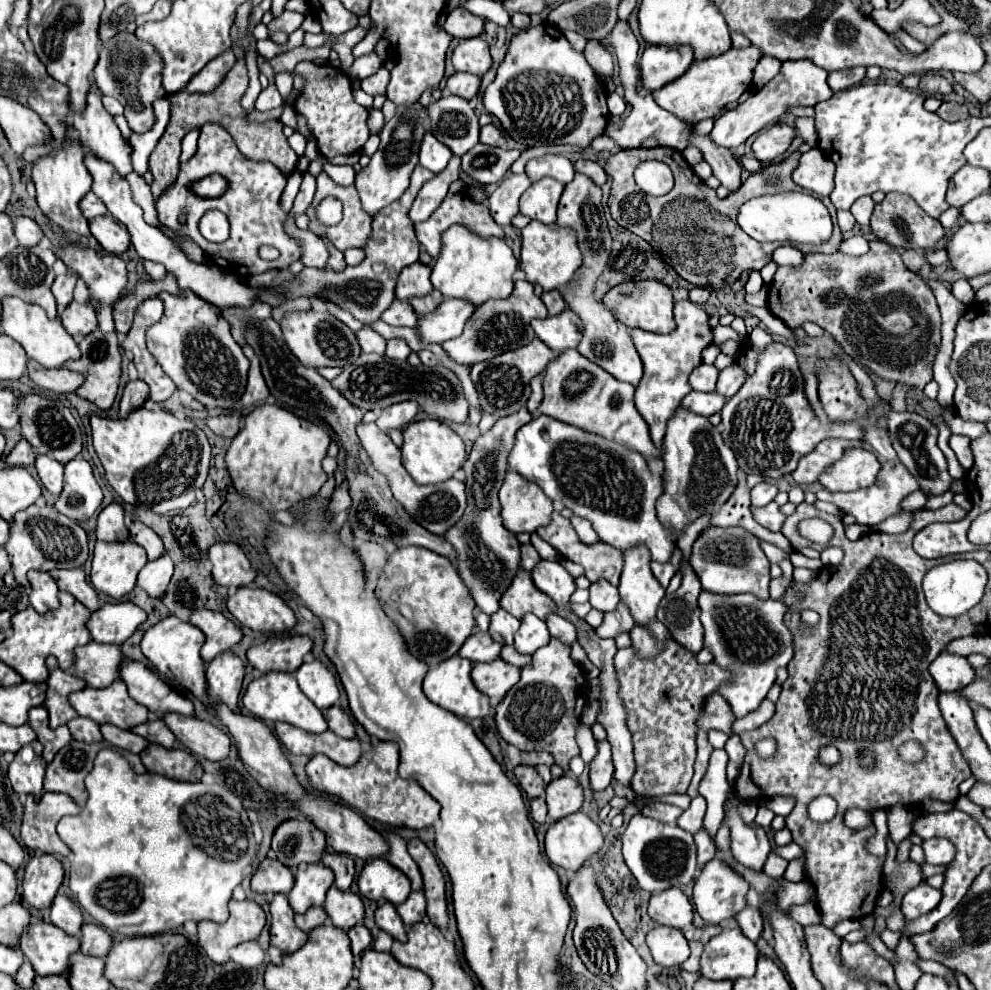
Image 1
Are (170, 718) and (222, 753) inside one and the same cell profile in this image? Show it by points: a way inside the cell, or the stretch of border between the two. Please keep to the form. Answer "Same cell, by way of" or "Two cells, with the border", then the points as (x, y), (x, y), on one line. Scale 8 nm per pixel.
Same cell, by way of (194, 735)

